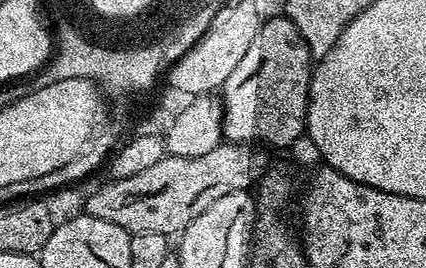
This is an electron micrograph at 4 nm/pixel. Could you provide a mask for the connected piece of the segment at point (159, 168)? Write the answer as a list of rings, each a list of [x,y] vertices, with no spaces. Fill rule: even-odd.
[[[223,143],[212,151],[206,152],[205,155],[196,155],[196,159],[164,156],[160,159],[160,163],[155,163],[136,175],[115,177],[107,180],[107,185],[92,190],[86,197],[85,216],[104,219],[104,223],[116,223],[116,227],[124,227],[124,231],[128,231],[131,235],[151,233],[164,235],[168,239],[181,235],[188,227],[188,223],[192,223],[196,215],[204,215],[204,211],[212,207],[216,199],[221,199],[224,195],[232,195],[232,191],[250,191],[257,186],[259,179],[264,176],[268,168],[265,153],[267,150],[258,148],[262,147],[255,147],[250,143]]]

